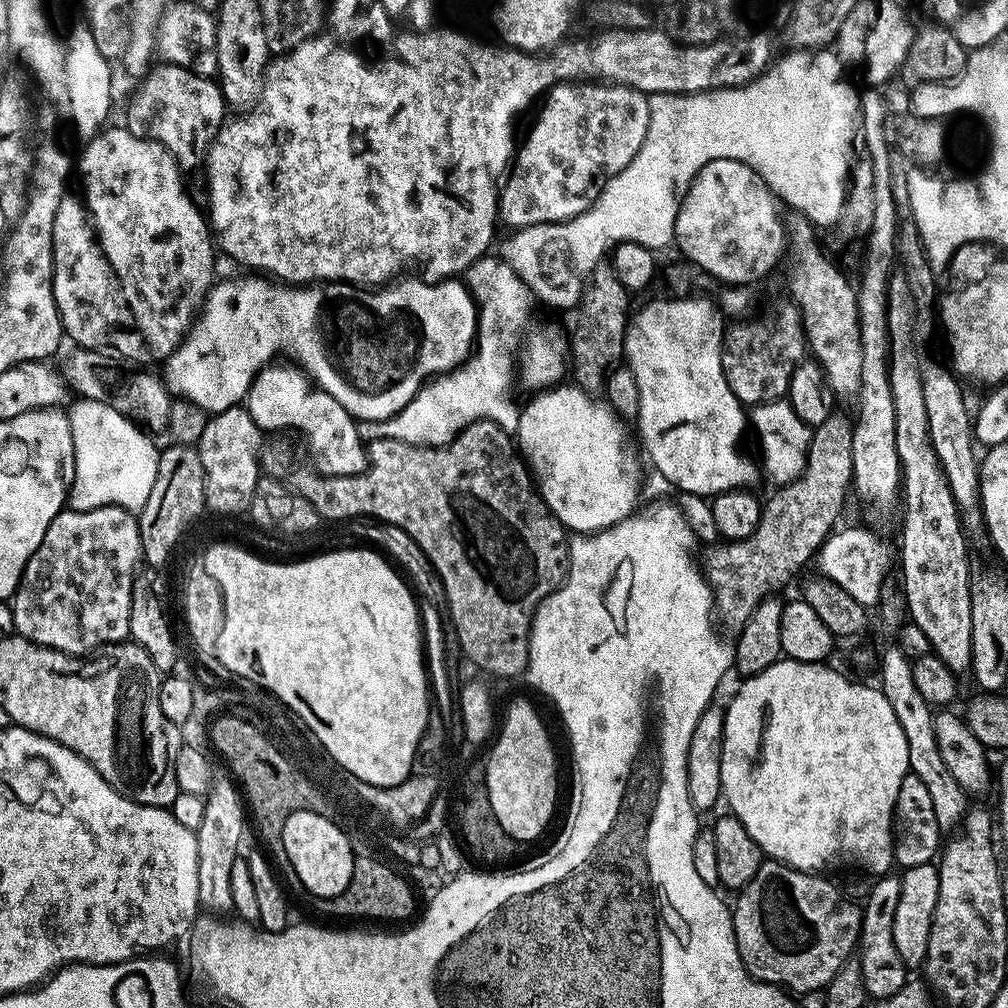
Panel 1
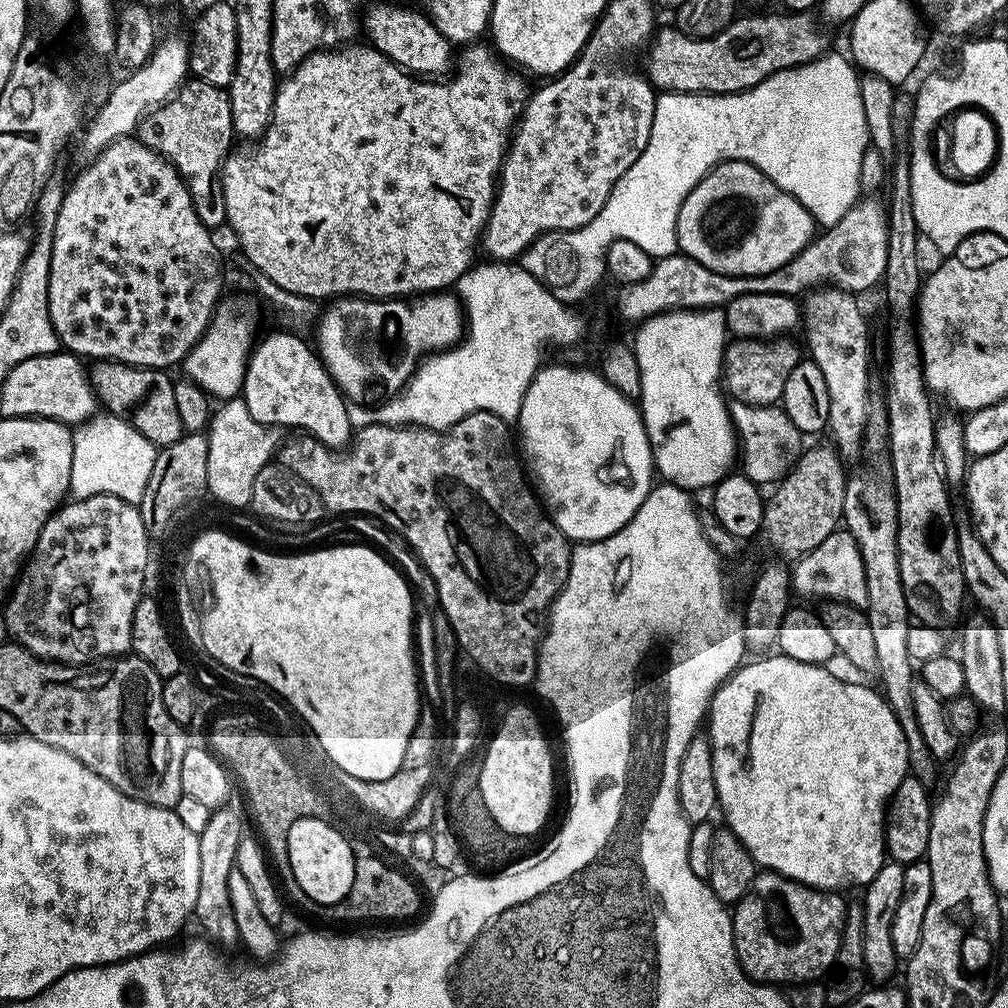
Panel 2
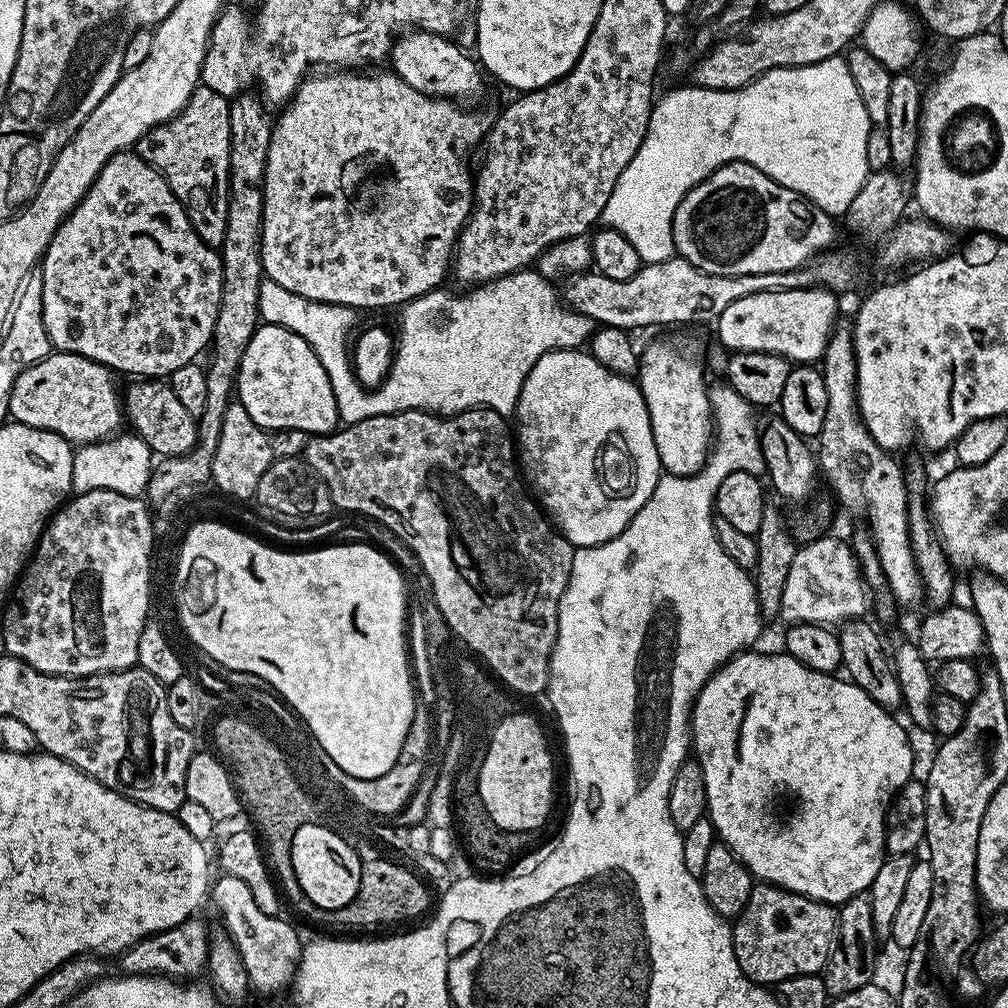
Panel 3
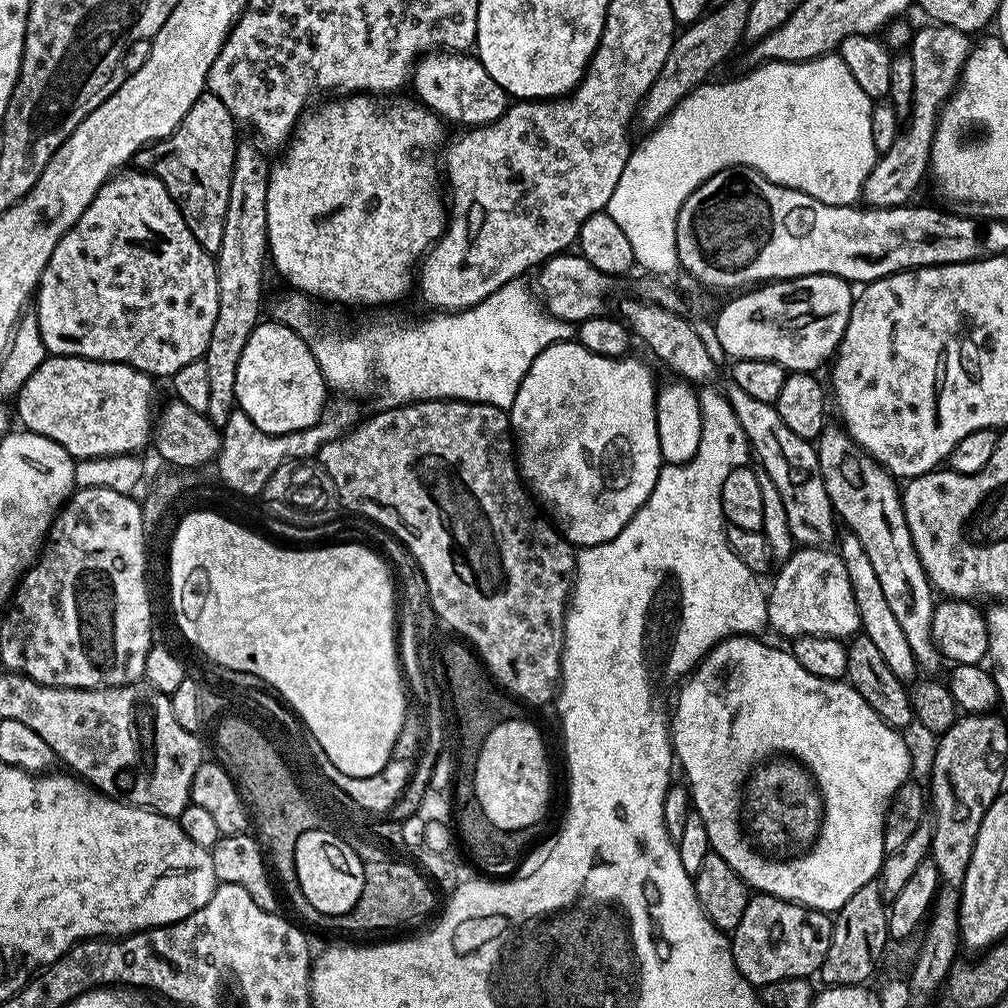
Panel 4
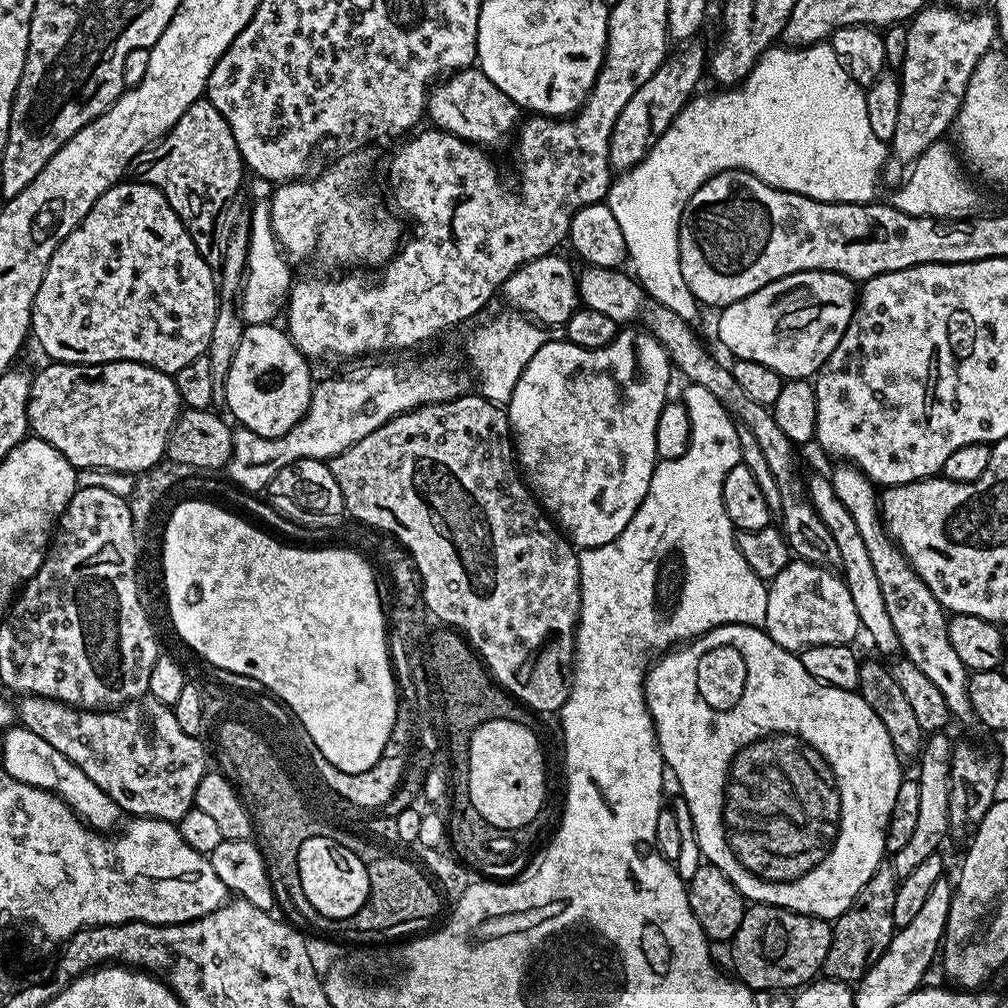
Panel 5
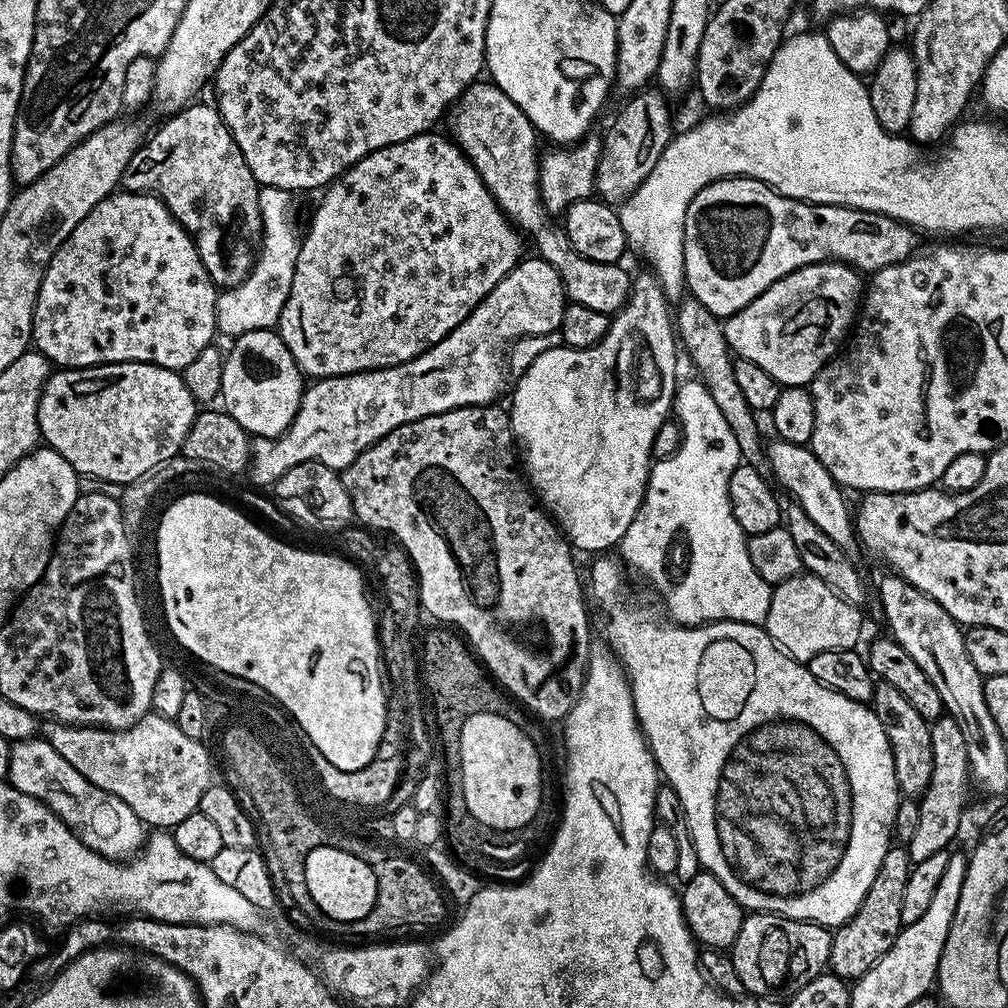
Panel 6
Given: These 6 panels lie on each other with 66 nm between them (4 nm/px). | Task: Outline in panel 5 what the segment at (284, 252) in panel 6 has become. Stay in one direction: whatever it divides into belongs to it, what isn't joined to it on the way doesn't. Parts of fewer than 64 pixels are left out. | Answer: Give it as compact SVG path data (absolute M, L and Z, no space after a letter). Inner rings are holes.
M267 203L260 204L257 206L256 209L253 210L252 212L252 220L250 219L250 231L248 233L248 272L244 276L244 287L240 289L240 294L238 297L238 307L240 310L240 316L243 318L245 325L250 325L250 324L271 324L273 321L275 321L277 318L275 317L276 315L279 314L281 315L282 309L287 305L288 303L288 293L291 292L292 286L294 283L294 275L292 276L292 272L290 269L289 261L286 259L279 242L276 240L276 236L272 232L272 217L270 215L270 208Z

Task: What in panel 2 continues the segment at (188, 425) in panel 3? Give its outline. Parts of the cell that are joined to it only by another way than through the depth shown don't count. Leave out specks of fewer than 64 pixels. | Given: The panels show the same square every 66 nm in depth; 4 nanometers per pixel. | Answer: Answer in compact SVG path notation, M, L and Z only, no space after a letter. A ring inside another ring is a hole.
M97 360L91 365L90 379L96 399L109 413L124 420L138 434L142 434L157 449L178 442L184 435L178 405L174 403L174 380L167 371L158 368L135 368L133 364L119 364L117 360Z

